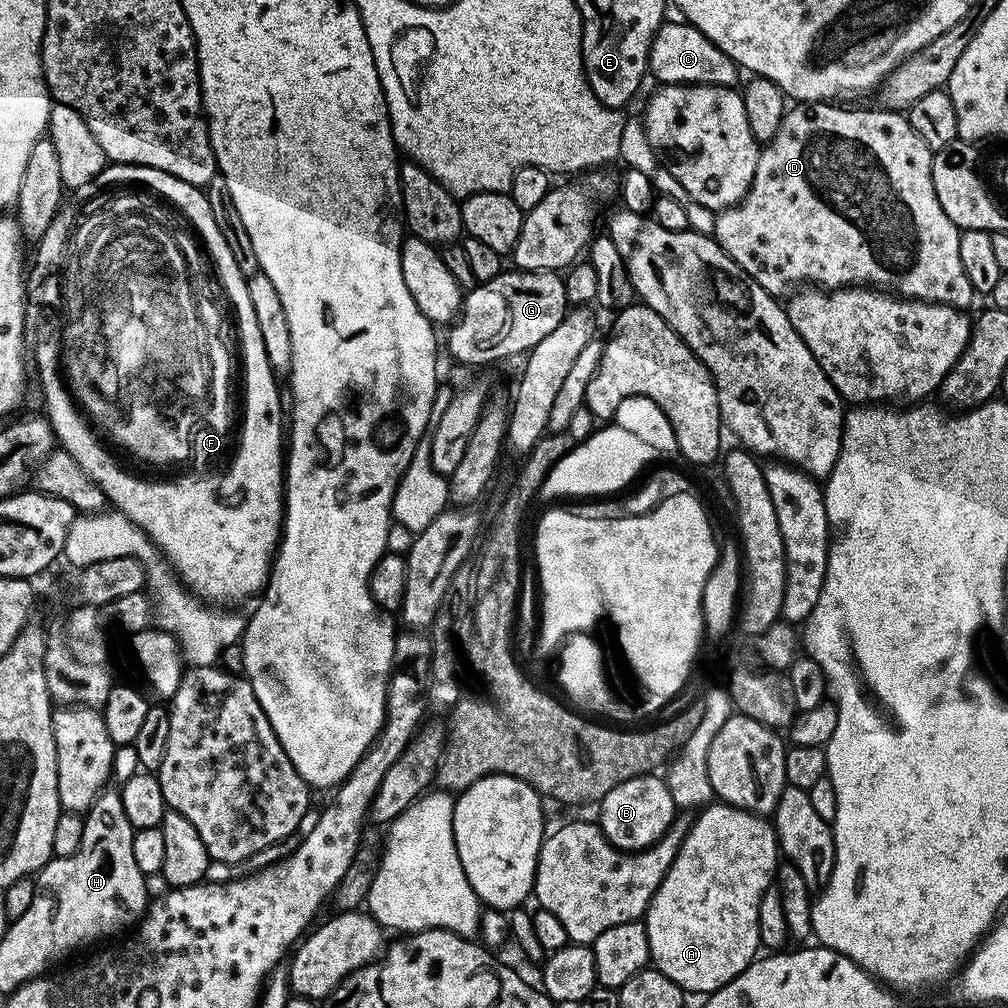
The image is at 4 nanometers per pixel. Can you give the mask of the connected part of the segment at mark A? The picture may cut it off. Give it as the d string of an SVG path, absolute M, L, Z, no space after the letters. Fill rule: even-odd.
M723 802L709 803L700 813L702 813L700 817L697 815L693 819L692 829L686 834L686 838L666 874L666 878L662 878L654 898L648 904L646 919L643 921L644 928L648 932L648 941L650 942L651 963L659 972L666 974L666 978L673 980L679 988L683 988L685 993L688 994L692 994L692 992L704 992L703 994L717 992L719 988L732 981L735 976L742 974L742 970L746 970L752 965L753 960L757 959L758 953L762 948L760 935L758 934L758 906L762 902L764 891L773 887L778 867L776 829L765 817L757 816L756 813L747 812L741 808L732 808Z

